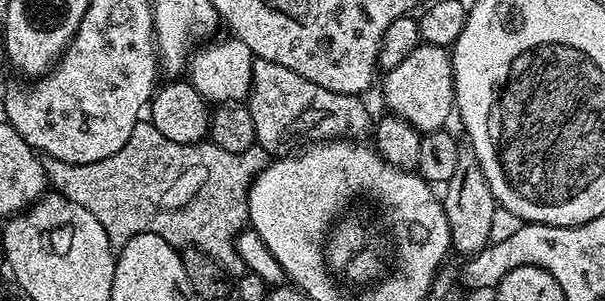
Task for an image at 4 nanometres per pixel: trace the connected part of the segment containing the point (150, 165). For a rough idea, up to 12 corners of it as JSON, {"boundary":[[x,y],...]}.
{"boundary":[[139,120],[95,164],[41,158],[103,224],[246,273],[237,236],[269,165]]}

